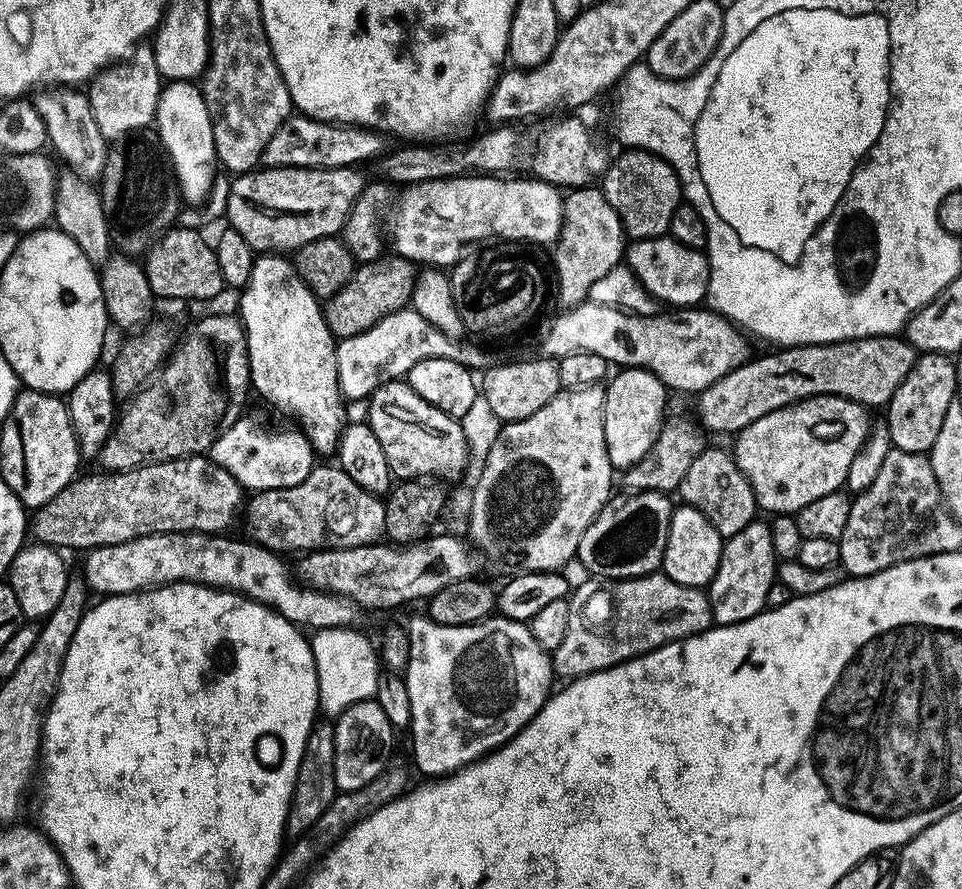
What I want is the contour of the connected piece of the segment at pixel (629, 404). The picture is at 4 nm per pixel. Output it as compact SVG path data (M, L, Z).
M624 368L617 372L620 373L607 381L604 393L604 450L608 453L613 469L627 470L633 468L640 459L652 451L657 436L661 435L662 421L666 416L664 413L666 389L664 383L646 368Z

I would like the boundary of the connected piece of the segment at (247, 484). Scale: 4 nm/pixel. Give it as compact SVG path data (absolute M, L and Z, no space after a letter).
M247 418L235 420L212 443L210 459L219 468L225 468L239 482L241 489L251 490L253 493L298 486L298 482L305 480L314 467L312 444L303 432L271 432L258 421Z

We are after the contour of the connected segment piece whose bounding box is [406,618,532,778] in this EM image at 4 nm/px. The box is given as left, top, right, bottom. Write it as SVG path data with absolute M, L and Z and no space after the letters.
M427 618L414 621L410 627L412 658L406 669L412 711L410 733L416 768L425 772L425 777L439 778L479 760L517 736L532 720L528 716L462 716L462 710L456 706L450 688L454 660L468 642L482 642L486 638L490 638L490 618L474 624L474 630L466 630L466 626L464 630L462 626L442 626Z

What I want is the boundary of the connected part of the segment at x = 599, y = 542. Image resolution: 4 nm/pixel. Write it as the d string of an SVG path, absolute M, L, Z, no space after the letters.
M632 492L624 494L628 496L613 495L604 508L596 515L594 522L582 534L582 542L578 546L576 556L578 564L588 571L587 575L592 578L599 578L601 581L609 580L632 580L635 576L653 575L663 565L664 551L668 541L668 531L672 521L674 504L671 504L669 497L663 492Z

